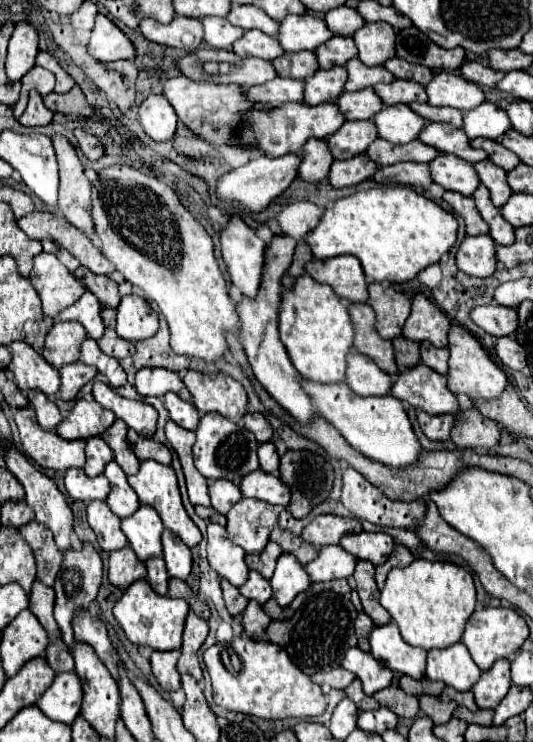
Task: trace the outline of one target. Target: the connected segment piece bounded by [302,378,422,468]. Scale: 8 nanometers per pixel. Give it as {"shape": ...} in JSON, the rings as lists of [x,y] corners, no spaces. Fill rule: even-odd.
{"shape":[[[302,378],[302,388],[310,396],[314,408],[326,420],[330,420],[330,424],[336,426],[336,430],[348,440],[348,444],[352,448],[356,448],[364,456],[378,460],[392,468],[410,466],[420,456],[422,446],[410,426],[406,410],[398,398],[394,398],[390,394],[382,396],[382,398],[358,398],[356,394],[350,394],[350,388],[346,386],[346,382],[320,384],[320,382],[310,382],[310,380]]]}

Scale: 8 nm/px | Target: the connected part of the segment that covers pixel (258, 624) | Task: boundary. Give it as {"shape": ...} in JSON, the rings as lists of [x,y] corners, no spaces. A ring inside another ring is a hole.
{"shape":[[[254,600],[248,602],[244,614],[242,614],[242,624],[244,624],[244,632],[254,638],[254,640],[264,640],[266,636],[266,628],[272,622],[272,618],[262,610],[262,606]]]}

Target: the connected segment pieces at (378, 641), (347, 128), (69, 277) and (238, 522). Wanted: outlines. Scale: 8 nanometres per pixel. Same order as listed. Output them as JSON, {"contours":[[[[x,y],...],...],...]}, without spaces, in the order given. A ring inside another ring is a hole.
{"contours":[[[[388,622],[384,626],[374,626],[370,634],[372,654],[388,666],[390,670],[408,674],[416,680],[424,678],[426,672],[426,652],[422,648],[414,648],[402,640],[396,622]]],[[[360,120],[360,122],[344,122],[336,134],[326,138],[326,142],[334,158],[348,160],[366,152],[376,138],[378,138],[376,124],[372,120]]],[[[40,252],[34,258],[30,282],[42,298],[44,314],[50,318],[56,318],[86,292],[86,286],[76,280],[74,274],[68,272],[68,268],[54,254],[48,252]]],[[[242,498],[226,514],[228,536],[248,554],[262,552],[268,544],[270,532],[278,526],[278,510],[262,500]]]]}

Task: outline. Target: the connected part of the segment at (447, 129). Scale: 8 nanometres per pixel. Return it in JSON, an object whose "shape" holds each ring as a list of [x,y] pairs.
{"shape":[[[428,124],[426,130],[420,134],[420,140],[426,142],[428,146],[438,148],[440,152],[448,152],[448,154],[456,154],[460,158],[464,158],[470,164],[476,164],[480,160],[486,160],[488,154],[484,150],[476,150],[470,146],[470,138],[454,128],[454,126],[446,126],[446,124]]]}

